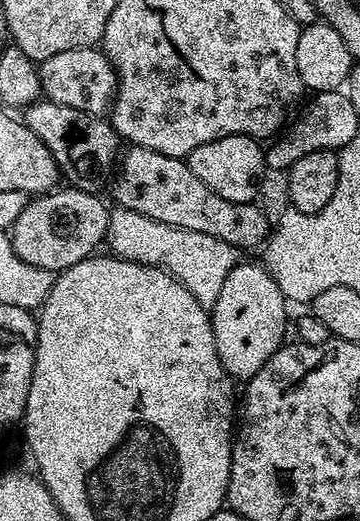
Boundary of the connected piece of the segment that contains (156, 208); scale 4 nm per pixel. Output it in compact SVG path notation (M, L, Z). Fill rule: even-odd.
M130 145L127 150L127 153L125 150L121 154L113 178L114 197L118 200L115 202L121 208L148 215L148 219L156 219L172 227L212 235L240 251L254 249L258 244L259 248L267 240L272 221L262 214L258 203L232 203L228 199L220 199L216 191L211 191L201 179L192 175L189 164L183 158L160 155L160 151L139 145Z

